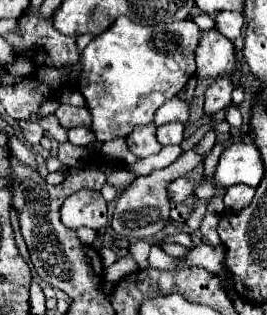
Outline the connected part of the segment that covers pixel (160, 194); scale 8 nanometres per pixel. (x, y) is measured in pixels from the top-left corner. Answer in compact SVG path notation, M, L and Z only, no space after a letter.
M187 151L183 157L179 157L169 167L159 169L159 171L151 171L145 177L137 177L133 181L133 185L129 185L129 189L123 189L115 201L117 205L115 205L113 219L111 219L113 231L121 237L127 237L127 239L147 239L147 237L153 237L155 233L159 233L169 221L169 195L167 195L169 181L183 177L185 173L195 169L201 161L203 161L203 157L195 155L193 151Z

